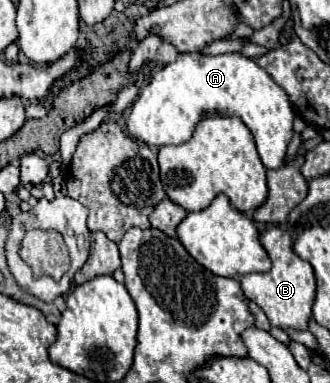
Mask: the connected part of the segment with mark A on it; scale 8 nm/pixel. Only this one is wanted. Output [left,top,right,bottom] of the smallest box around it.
[127,52,293,168]

